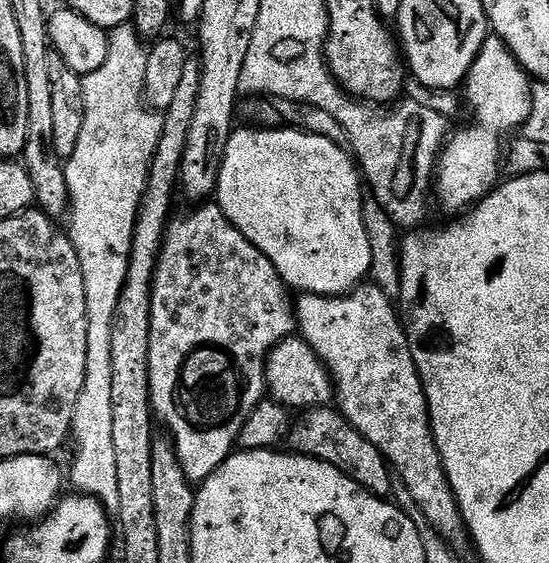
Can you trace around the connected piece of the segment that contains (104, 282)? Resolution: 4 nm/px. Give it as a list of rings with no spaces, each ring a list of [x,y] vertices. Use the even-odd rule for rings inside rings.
[[[133,25],[121,26],[109,31],[108,60],[96,68],[96,72],[85,75],[84,88],[84,128],[80,128],[80,140],[76,152],[65,163],[66,180],[70,201],[68,203],[68,233],[80,256],[80,272],[84,272],[84,300],[88,304],[88,362],[84,386],[80,388],[80,398],[72,412],[72,446],[74,442],[74,463],[68,466],[68,482],[79,494],[97,498],[107,511],[117,511],[120,504],[114,441],[112,440],[112,320],[116,304],[128,274],[128,260],[132,248],[132,232],[140,208],[144,188],[148,184],[148,172],[156,144],[162,131],[162,114],[146,105],[142,93],[144,88],[144,68],[147,67],[147,47],[144,39]]]

